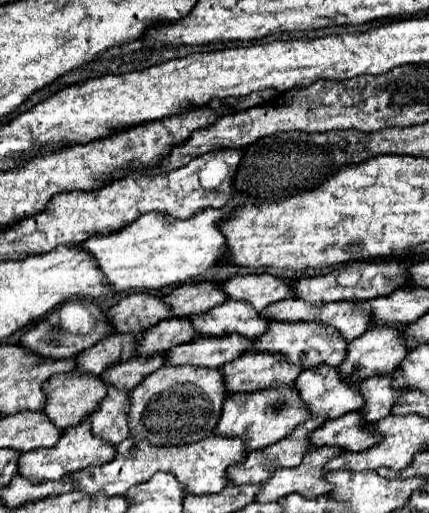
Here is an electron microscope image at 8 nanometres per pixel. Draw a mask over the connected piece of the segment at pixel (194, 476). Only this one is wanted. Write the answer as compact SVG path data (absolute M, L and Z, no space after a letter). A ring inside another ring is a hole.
M212 435L194 445L182 445L182 447L158 447L128 437L122 443L118 443L114 461L104 463L100 467L88 467L84 471L78 471L76 479L80 483L80 489L88 495L104 493L108 497L114 497L114 495L124 495L130 487L148 481L158 471L164 471L164 473L174 473L188 493L206 495L206 493L222 491L226 485L230 485L230 479L226 475L228 467L242 463L246 455L248 455L246 445L240 437Z

